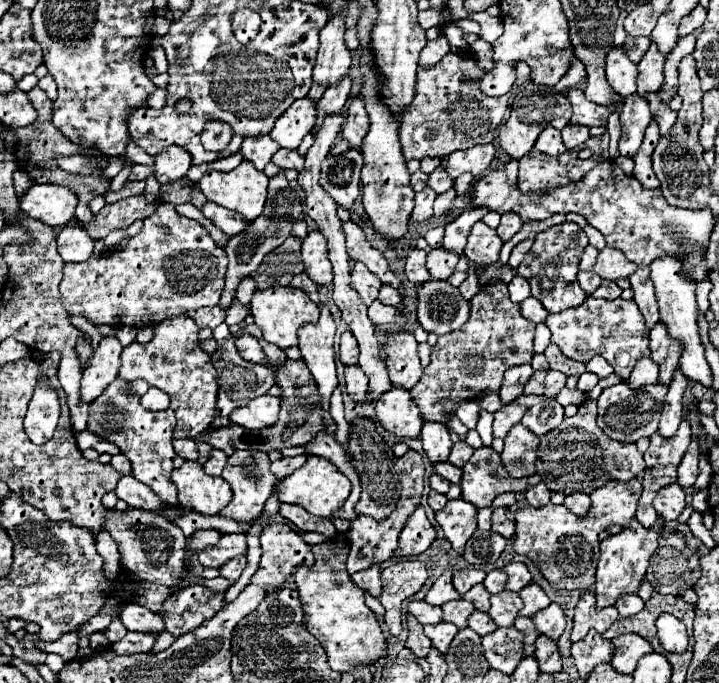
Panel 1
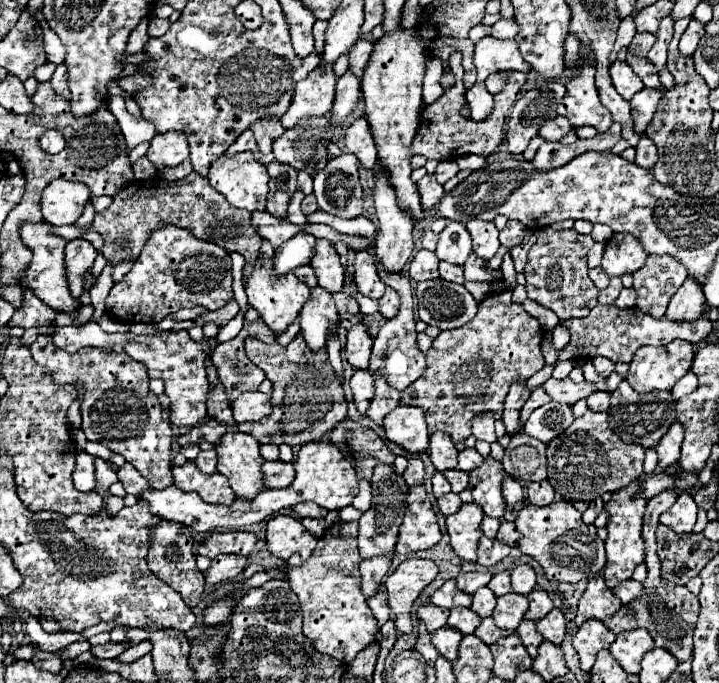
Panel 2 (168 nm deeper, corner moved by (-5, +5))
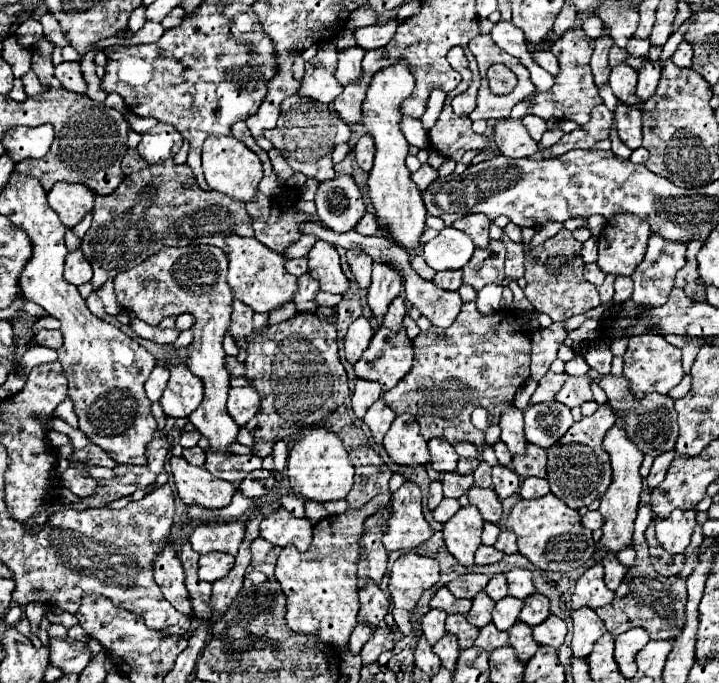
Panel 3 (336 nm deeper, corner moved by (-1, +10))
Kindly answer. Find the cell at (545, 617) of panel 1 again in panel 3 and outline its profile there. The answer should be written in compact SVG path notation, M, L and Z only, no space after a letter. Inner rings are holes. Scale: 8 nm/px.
M550 615L546 621L534 627L534 641L540 645L550 645L558 649L564 643L564 637L566 637L566 623L556 615Z

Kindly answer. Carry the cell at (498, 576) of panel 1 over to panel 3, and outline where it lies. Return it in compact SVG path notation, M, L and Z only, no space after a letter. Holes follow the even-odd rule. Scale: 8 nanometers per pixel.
M496 573L490 581L488 581L488 585L486 585L486 593L490 595L490 599L494 599L494 601L500 601L504 595L506 595L506 577L504 577L504 573Z

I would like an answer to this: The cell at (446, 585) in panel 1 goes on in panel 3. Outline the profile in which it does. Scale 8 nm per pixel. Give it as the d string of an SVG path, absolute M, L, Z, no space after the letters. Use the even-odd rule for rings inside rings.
M440 587L436 591L436 595L432 597L432 601L430 601L430 607L438 607L438 609L444 609L448 613L462 613L462 615L466 615L468 609L470 609L470 599L458 599L452 593L448 593L446 587Z

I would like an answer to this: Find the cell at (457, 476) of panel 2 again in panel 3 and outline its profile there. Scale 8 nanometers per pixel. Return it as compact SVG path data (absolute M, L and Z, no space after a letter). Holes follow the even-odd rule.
M446 473L442 483L444 483L444 497L458 499L460 495L468 493L468 489L474 483L474 477L472 475L460 475L460 473Z

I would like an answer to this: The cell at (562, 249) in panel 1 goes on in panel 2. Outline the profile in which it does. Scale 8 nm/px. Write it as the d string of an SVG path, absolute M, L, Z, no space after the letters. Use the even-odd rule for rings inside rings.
M540 230L536 244L528 252L528 262L524 268L528 298L550 308L560 320L588 316L598 304L598 288L590 280L586 266L586 254L592 246L592 236L578 234L576 230Z

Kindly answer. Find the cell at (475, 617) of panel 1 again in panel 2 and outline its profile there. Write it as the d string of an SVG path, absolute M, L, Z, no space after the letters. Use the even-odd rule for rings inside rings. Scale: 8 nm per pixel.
M484 618L482 624L480 624L478 630L476 630L476 636L478 636L482 642L486 642L488 646L496 644L500 638L506 638L506 634L508 634L508 630L500 630L500 628L494 624L492 618Z

